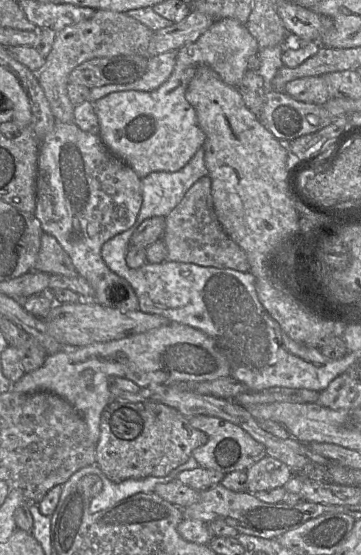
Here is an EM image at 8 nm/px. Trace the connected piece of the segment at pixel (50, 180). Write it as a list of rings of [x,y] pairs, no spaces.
[[[55,120],[53,131],[39,146],[34,215],[40,221],[43,232],[57,239],[70,256],[78,274],[91,285],[93,300],[121,311],[139,310],[138,298],[129,282],[106,265],[101,248],[106,241],[131,228],[136,222],[142,205],[141,180],[129,165],[107,149],[99,135],[81,130],[74,122]]]

